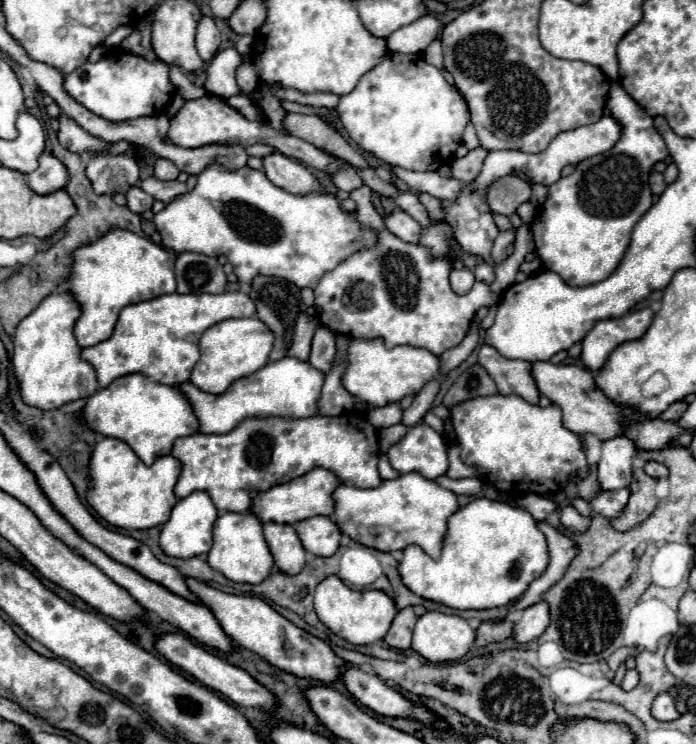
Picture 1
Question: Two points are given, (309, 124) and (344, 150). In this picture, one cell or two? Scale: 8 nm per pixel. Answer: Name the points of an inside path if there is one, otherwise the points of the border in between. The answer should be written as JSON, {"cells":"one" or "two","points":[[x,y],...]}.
{"cells":"one","points":[[327,138]]}

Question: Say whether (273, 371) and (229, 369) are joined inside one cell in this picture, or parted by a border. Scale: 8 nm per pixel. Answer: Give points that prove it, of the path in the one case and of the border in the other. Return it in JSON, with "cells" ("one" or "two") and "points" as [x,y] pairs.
{"cells":"two","points":[[190,381],[200,390],[204,390],[204,392],[222,394],[236,380],[249,376],[260,370],[260,368],[264,368],[269,361]]}

